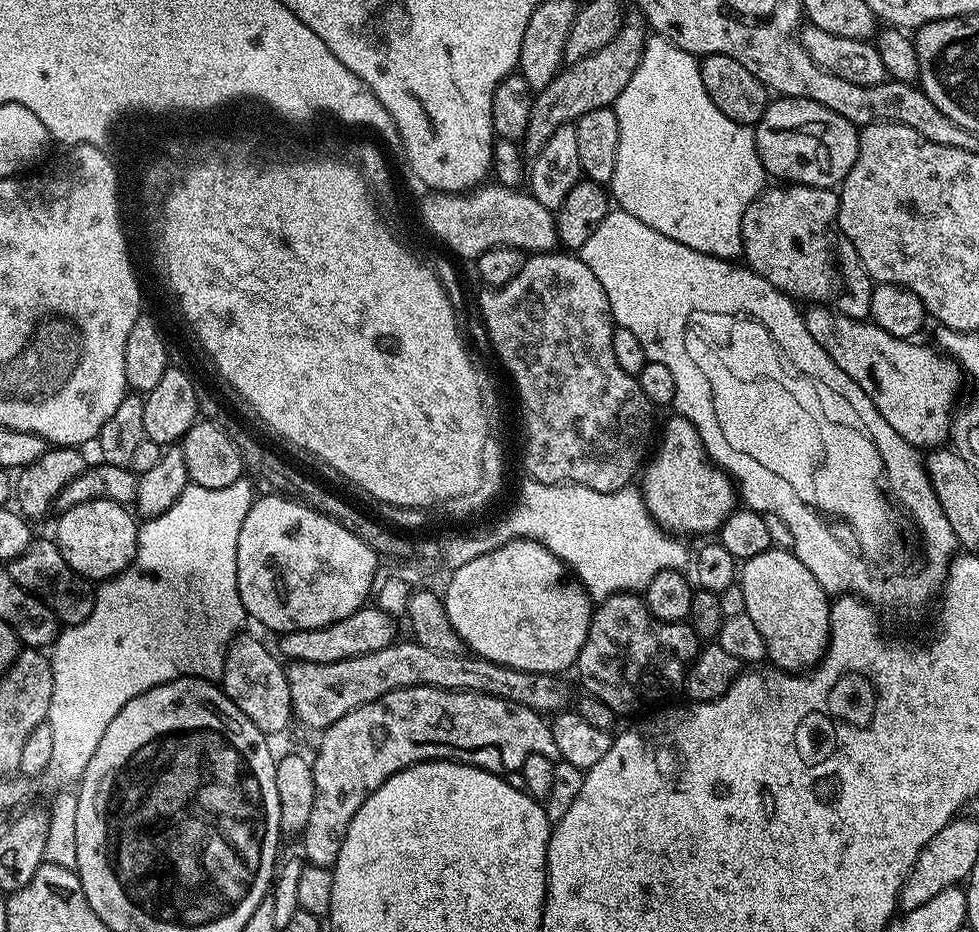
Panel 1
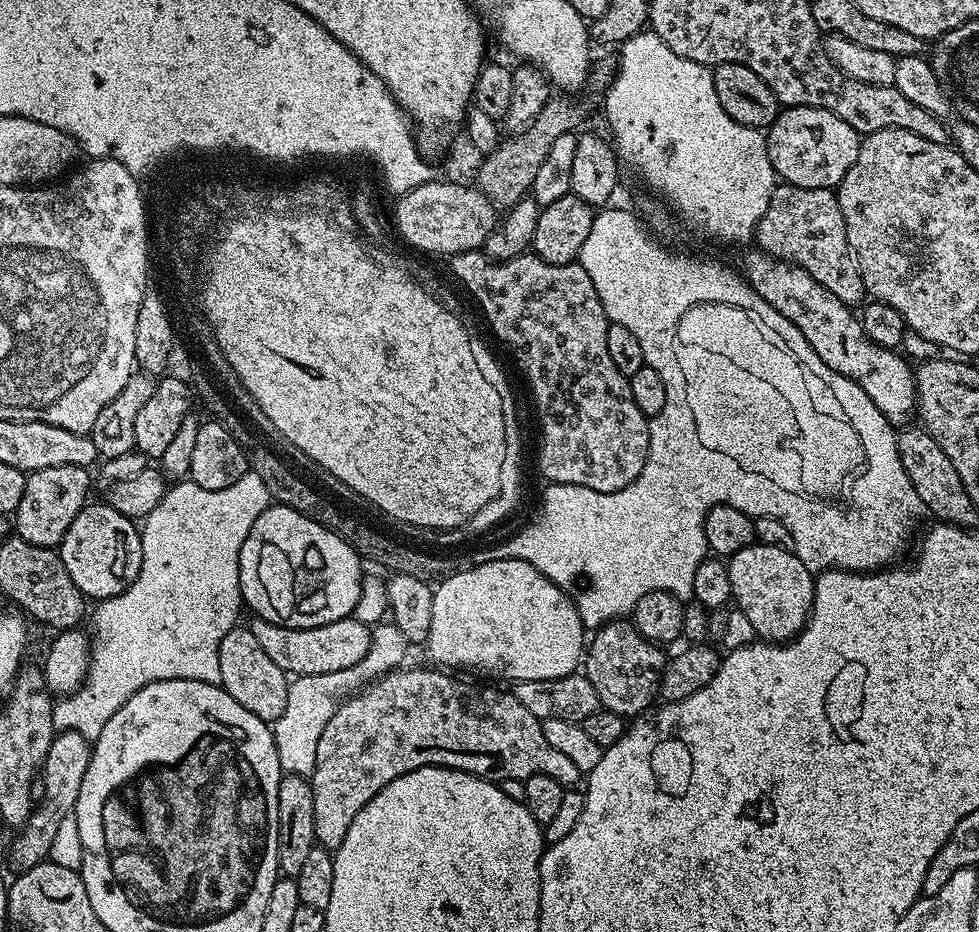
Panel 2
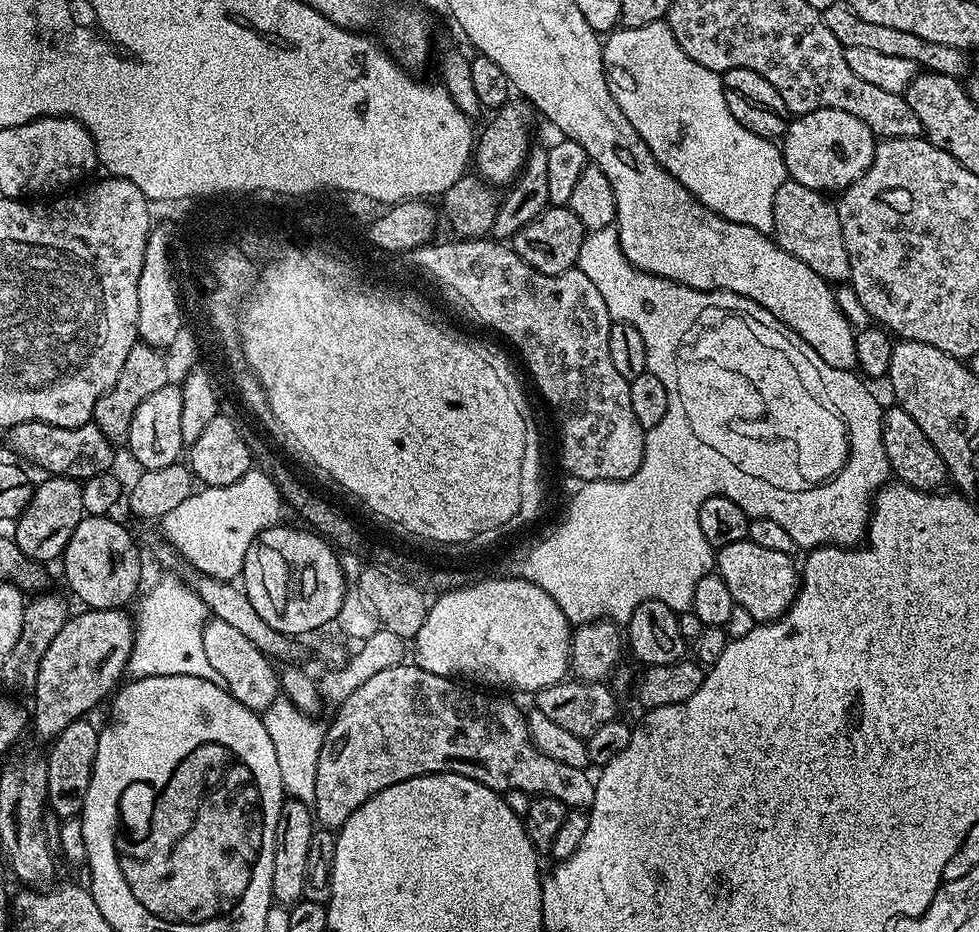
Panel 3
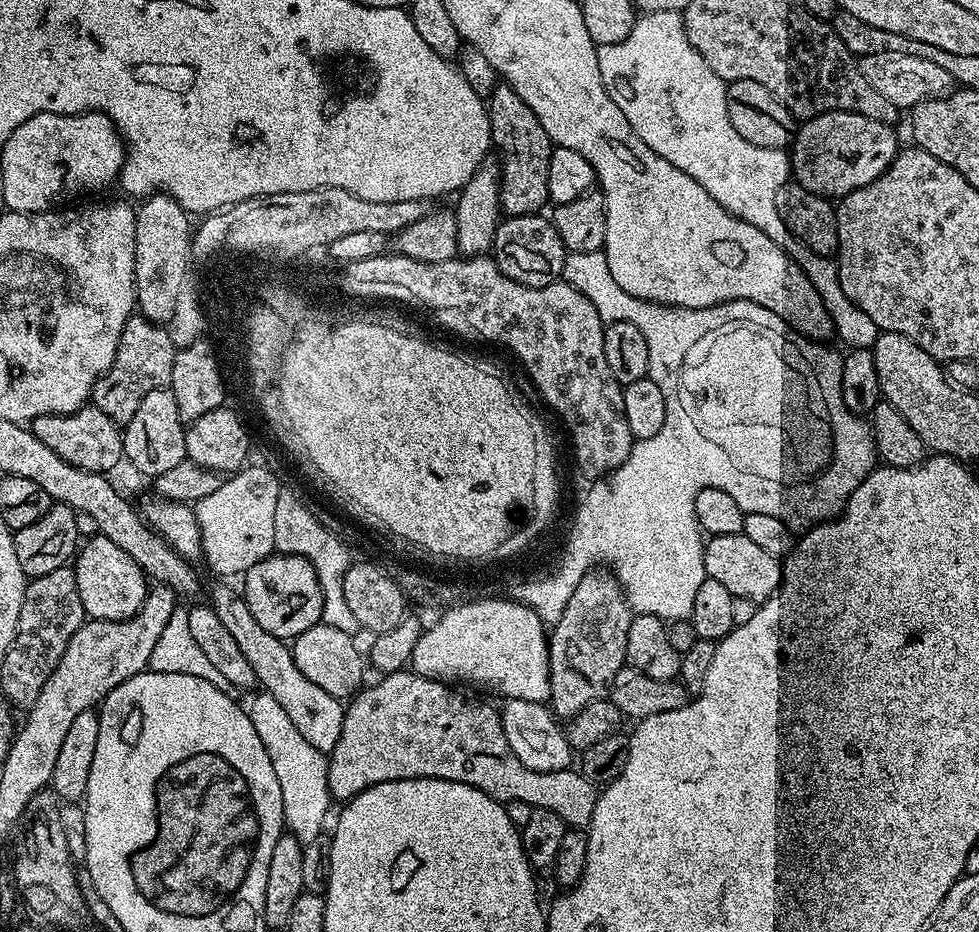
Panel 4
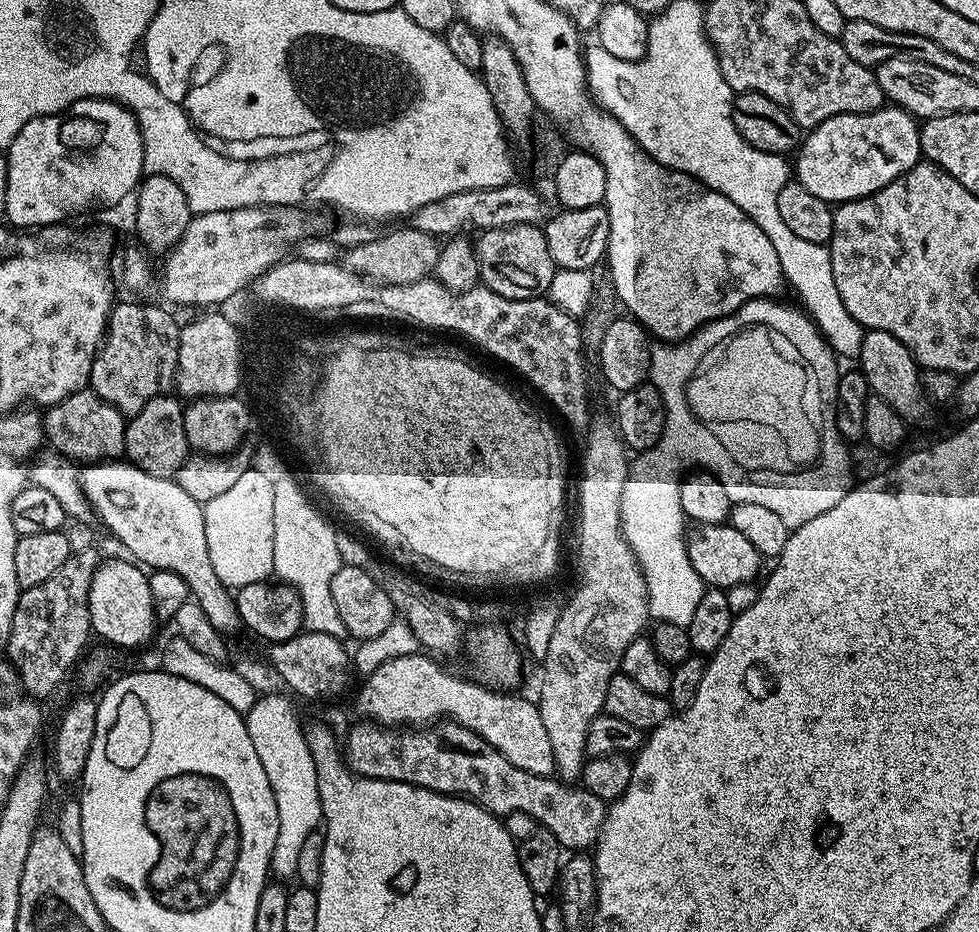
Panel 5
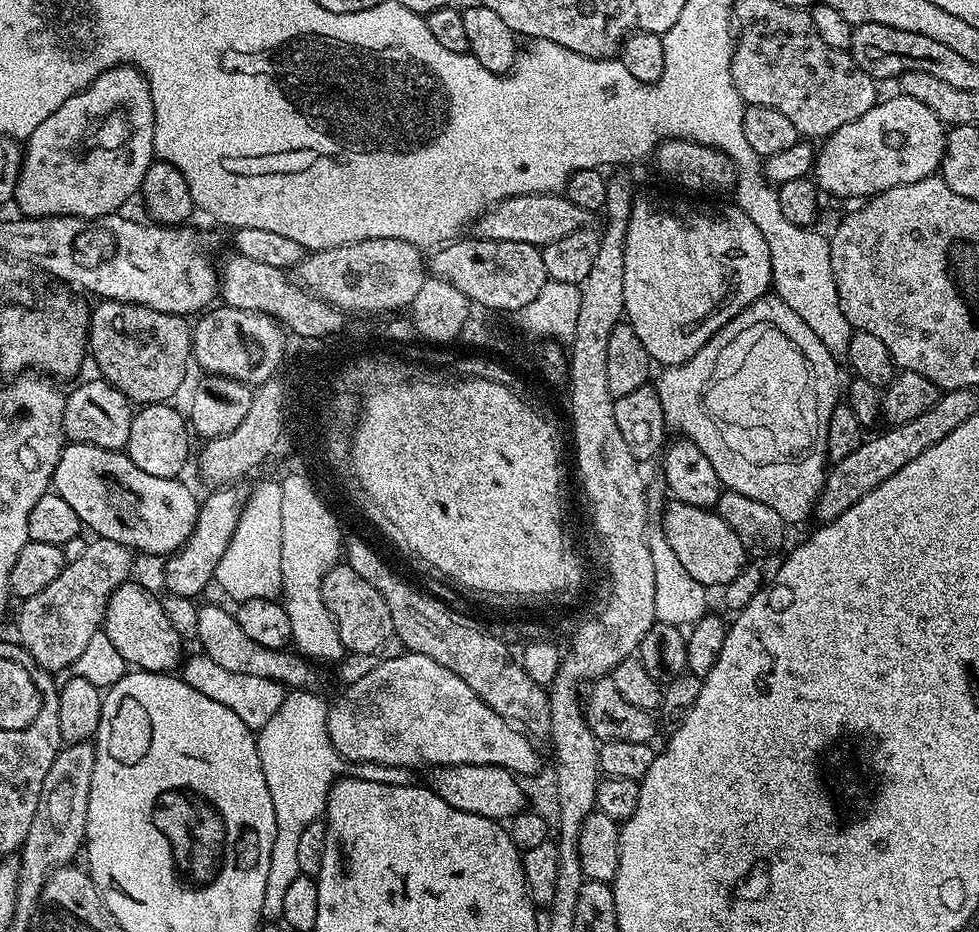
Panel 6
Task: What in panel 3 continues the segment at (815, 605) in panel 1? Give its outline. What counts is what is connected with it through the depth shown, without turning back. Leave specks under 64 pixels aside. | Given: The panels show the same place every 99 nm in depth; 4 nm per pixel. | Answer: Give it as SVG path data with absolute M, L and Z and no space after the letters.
M748 539L742 542L730 542L730 546L715 553L715 571L720 573L722 582L730 589L730 594L742 610L747 610L750 618L757 622L777 620L792 603L800 590L800 572L792 556L777 554L774 550L765 550Z

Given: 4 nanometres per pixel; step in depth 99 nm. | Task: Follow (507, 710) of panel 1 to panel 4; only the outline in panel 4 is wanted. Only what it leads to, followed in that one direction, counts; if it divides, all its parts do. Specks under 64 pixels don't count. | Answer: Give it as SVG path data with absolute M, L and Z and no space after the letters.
M411 670L390 672L381 675L379 679L377 684L368 684L363 690L356 692L344 709L342 730L335 736L333 744L336 745L328 756L328 795L333 801L350 801L362 794L362 790L370 790L370 786L378 786L382 782L442 778L474 786L482 790L482 794L490 794L490 798L503 805L509 802L526 802L532 809L554 810L554 814L558 814L558 818L562 818L569 829L587 829L594 814L597 785L591 784L576 770L539 772L522 766L514 750L510 750L510 742L506 742L497 709L492 709L490 705L483 704L472 696L455 692L452 689L455 687L449 686L445 681L431 680Z

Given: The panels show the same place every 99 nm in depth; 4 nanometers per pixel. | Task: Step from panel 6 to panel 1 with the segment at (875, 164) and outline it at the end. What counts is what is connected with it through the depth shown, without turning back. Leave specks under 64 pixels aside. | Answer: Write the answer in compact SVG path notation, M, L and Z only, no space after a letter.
M781 96L773 99L762 118L754 126L756 133L756 149L765 173L769 177L777 176L777 181L789 184L809 184L811 188L835 189L843 184L849 170L854 166L854 158L858 158L860 134L857 125L852 124L842 114L834 114L834 110L826 110L826 106L818 106L818 102L810 102L806 98Z

